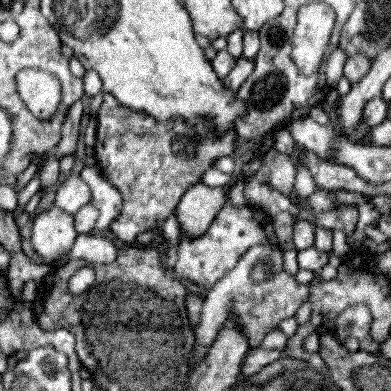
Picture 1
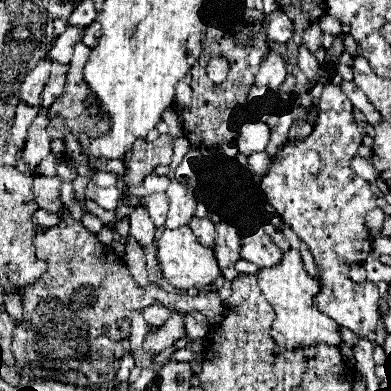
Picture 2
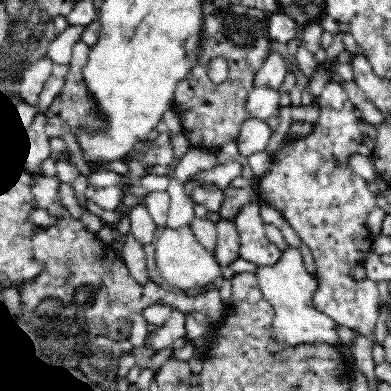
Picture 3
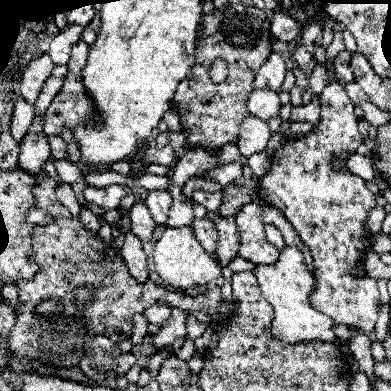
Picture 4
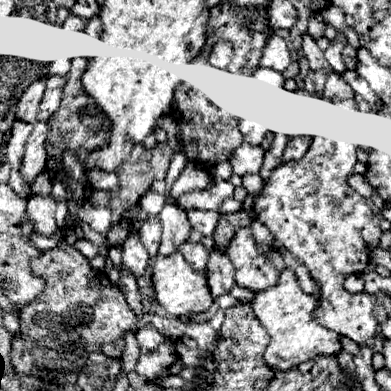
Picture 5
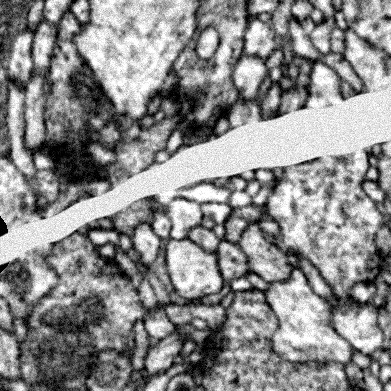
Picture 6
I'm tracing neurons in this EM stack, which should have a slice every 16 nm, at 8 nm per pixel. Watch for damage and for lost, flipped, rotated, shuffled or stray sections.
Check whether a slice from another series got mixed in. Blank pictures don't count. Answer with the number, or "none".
1

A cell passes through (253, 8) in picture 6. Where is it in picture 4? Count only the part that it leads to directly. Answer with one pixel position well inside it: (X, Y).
(284, 27)

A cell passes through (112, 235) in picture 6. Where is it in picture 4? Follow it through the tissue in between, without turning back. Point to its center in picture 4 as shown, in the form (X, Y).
(88, 219)

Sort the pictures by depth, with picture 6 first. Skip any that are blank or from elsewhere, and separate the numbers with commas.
6, 5, 2, 3, 4

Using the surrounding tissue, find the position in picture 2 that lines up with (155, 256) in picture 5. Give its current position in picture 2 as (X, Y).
(162, 229)

